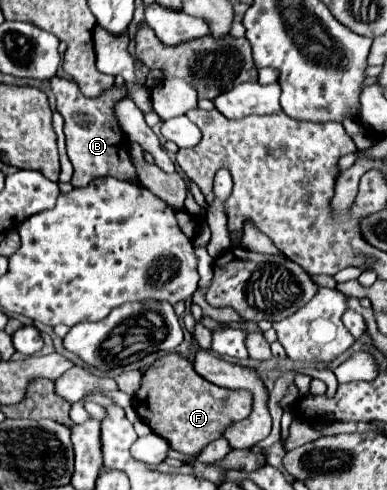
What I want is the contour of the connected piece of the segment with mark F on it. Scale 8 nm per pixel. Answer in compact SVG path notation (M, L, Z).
M167 354L155 360L153 368L145 372L141 388L133 396L133 408L139 418L161 438L165 438L173 450L183 456L195 456L209 442L221 438L223 430L251 414L253 396L249 390L229 390L207 382L197 376L193 364L179 354Z

